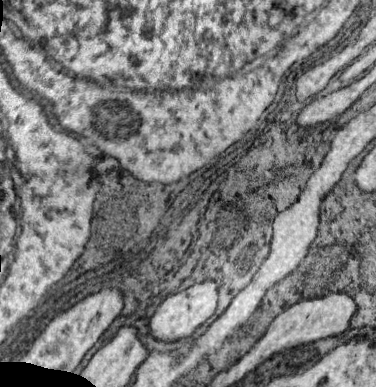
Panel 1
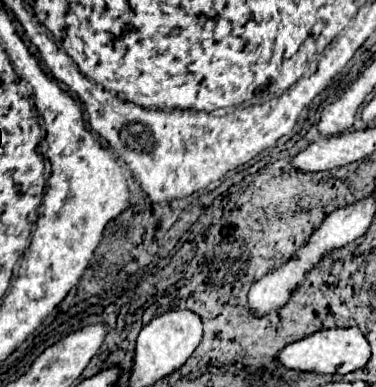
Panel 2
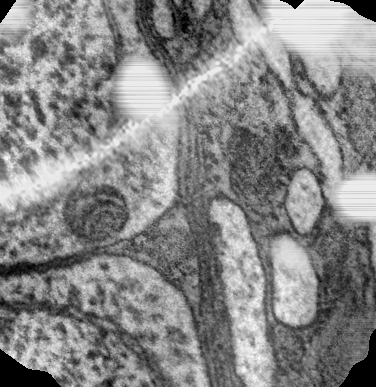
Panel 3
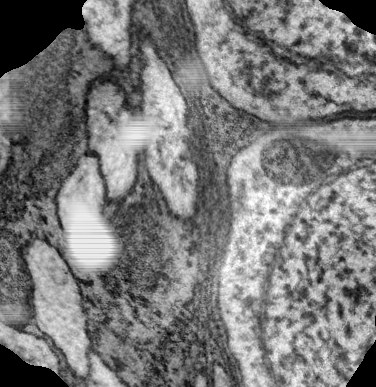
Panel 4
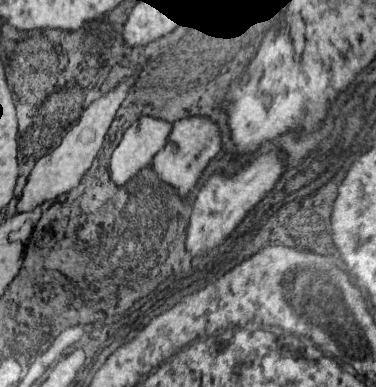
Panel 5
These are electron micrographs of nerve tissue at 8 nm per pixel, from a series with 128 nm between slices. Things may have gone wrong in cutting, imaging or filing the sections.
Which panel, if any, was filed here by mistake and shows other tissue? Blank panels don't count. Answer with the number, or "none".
none

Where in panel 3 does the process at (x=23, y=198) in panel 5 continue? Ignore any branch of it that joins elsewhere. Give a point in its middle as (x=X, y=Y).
(x=323, y=67)

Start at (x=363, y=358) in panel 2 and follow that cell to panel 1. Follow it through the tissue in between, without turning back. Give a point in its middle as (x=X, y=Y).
(x=311, y=320)

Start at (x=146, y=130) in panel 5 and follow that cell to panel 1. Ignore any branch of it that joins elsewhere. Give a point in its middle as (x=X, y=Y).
(x=175, y=320)

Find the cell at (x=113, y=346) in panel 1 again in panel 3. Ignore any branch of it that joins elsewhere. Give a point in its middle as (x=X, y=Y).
(x=296, y=283)

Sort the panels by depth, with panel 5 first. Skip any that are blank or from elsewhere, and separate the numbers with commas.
5, 4, 3, 1, 2

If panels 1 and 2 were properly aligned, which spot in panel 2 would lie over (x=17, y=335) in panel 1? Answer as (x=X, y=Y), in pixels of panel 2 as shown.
(x=11, y=346)

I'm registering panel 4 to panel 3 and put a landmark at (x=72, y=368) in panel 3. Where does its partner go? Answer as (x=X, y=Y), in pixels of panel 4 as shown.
(x=313, y=18)

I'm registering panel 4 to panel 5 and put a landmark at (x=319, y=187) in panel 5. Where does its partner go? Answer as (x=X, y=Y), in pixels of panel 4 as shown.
(x=216, y=97)

